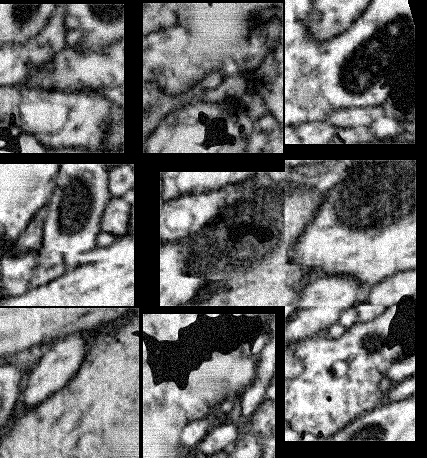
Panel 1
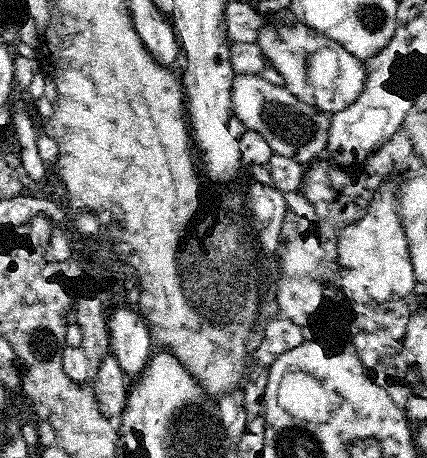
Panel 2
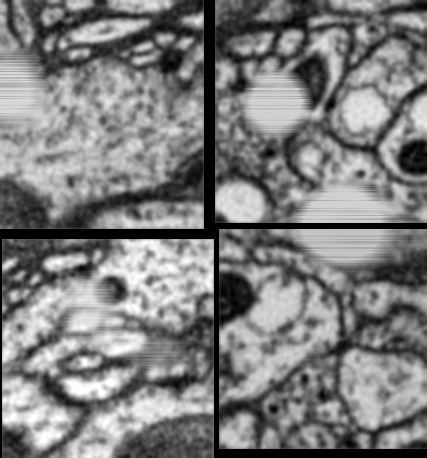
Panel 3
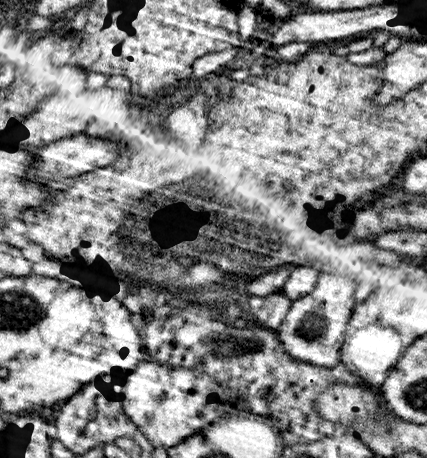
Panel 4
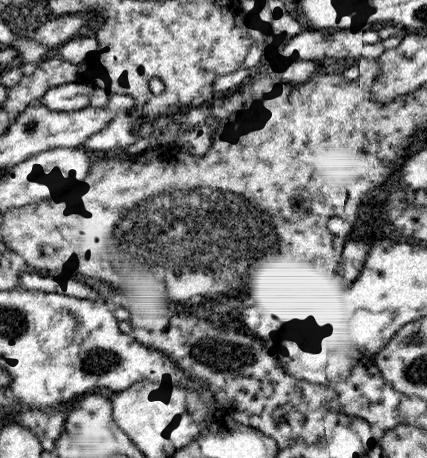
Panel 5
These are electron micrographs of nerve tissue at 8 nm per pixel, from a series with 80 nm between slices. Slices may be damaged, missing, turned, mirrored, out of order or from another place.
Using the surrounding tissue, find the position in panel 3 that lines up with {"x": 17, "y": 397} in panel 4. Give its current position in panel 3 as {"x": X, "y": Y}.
{"x": 227, "y": 383}

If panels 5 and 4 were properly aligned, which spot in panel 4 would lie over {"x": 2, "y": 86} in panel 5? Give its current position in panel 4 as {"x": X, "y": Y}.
{"x": 11, "y": 73}

